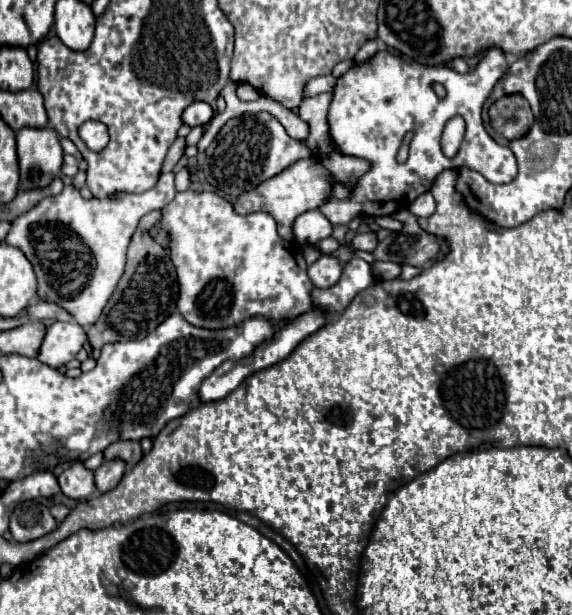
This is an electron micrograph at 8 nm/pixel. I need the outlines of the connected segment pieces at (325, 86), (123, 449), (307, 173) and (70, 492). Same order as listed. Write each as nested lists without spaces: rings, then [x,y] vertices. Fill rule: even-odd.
[[[332,74],[310,80],[304,88],[304,97],[316,96],[323,92],[333,92],[337,79]]]
[[[118,440],[118,442],[110,444],[110,446],[104,450],[104,460],[122,460],[122,462],[126,462],[128,466],[138,464],[140,458],[142,458],[140,442],[128,444],[128,442],[124,442],[124,440]]]
[[[306,158],[306,160],[298,160],[292,166],[288,166],[286,170],[282,170],[280,174],[276,174],[274,178],[262,182],[260,186],[252,188],[250,192],[244,192],[238,202],[234,204],[234,210],[238,214],[252,214],[252,212],[268,212],[274,216],[276,224],[278,224],[278,234],[284,240],[294,240],[292,236],[292,224],[296,220],[296,216],[308,212],[308,210],[316,210],[320,208],[326,200],[330,200],[330,192],[332,192],[332,176],[328,174],[328,170],[316,160],[316,158]]]
[[[72,462],[72,466],[66,468],[58,476],[58,484],[60,484],[62,494],[72,500],[86,500],[88,496],[92,496],[96,492],[92,476],[94,474],[90,470],[86,470],[82,462]]]

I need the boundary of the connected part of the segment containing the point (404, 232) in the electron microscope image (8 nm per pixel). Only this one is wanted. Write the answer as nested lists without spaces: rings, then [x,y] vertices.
[[[406,208],[396,210],[392,214],[398,218],[404,228],[400,232],[390,232],[372,254],[368,254],[370,262],[372,260],[386,260],[386,262],[396,262],[400,266],[410,264],[416,268],[424,268],[430,260],[436,258],[440,244],[436,236],[424,232],[416,224],[416,216],[410,214]]]

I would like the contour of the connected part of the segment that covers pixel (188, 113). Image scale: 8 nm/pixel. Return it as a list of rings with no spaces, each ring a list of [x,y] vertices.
[[[192,102],[182,114],[182,122],[188,124],[190,128],[192,126],[204,126],[204,124],[210,122],[212,116],[214,116],[214,110],[210,108],[210,104],[206,104],[206,102]]]

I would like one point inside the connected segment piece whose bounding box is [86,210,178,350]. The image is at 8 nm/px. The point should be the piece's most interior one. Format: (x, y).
(148, 287)

